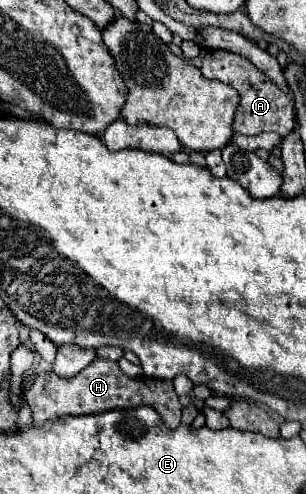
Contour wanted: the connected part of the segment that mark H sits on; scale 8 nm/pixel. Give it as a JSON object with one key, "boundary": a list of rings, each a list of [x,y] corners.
{"boundary":[[[94,359],[94,363],[82,369],[78,375],[66,379],[56,373],[40,373],[34,383],[24,391],[24,399],[32,407],[34,425],[42,425],[48,419],[56,419],[62,415],[88,415],[88,413],[104,413],[112,409],[134,409],[134,407],[154,407],[162,421],[176,429],[180,425],[180,399],[174,391],[174,383],[170,379],[154,379],[154,377],[136,377],[130,379],[124,375],[114,361]]]}

